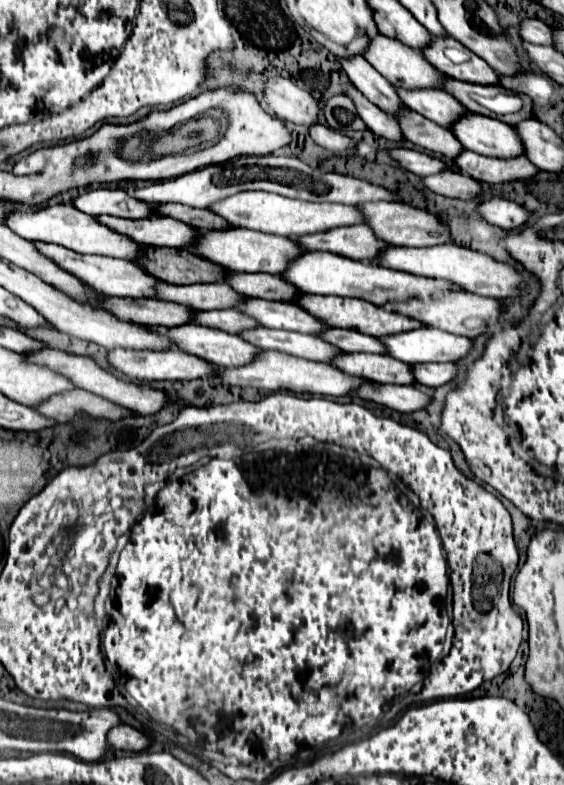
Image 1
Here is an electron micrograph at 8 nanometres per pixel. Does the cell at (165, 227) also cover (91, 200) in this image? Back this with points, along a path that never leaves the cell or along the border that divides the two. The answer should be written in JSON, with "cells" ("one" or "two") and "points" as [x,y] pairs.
{"cells":"two","points":[[94,217],[100,215],[109,215],[126,219],[139,219],[148,218],[154,216],[155,214]]}

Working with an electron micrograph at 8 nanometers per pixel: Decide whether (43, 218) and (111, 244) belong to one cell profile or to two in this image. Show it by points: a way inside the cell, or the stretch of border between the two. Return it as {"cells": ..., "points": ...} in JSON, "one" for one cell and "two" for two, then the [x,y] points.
{"cells":"one","points":[[77,228]]}

